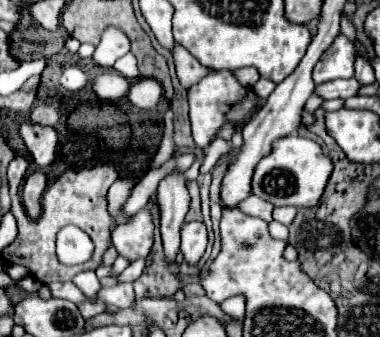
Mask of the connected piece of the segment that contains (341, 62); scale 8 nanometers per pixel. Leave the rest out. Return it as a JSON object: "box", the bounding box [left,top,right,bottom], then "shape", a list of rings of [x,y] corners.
{"box":[314,36,356,82],"shape":[[[338,36],[328,52],[320,58],[314,68],[314,82],[330,82],[338,78],[352,78],[354,76],[354,60],[356,60],[356,46],[346,36]]]}

